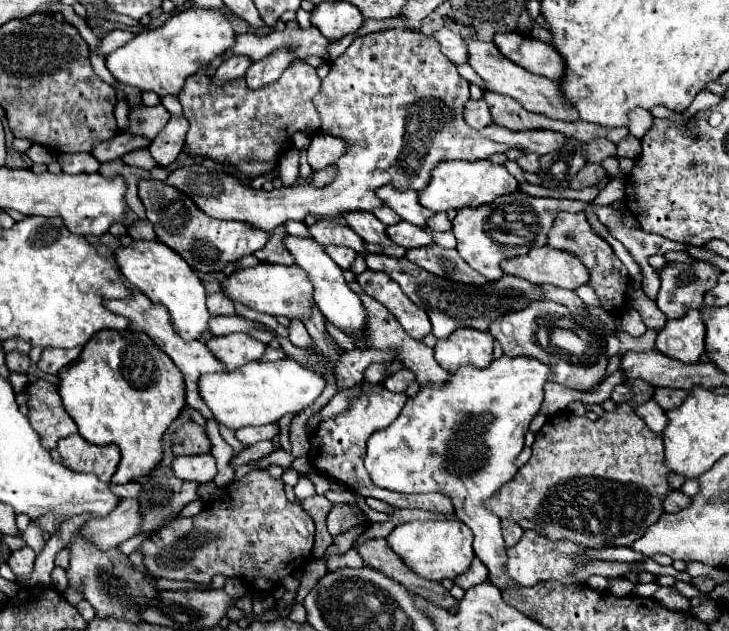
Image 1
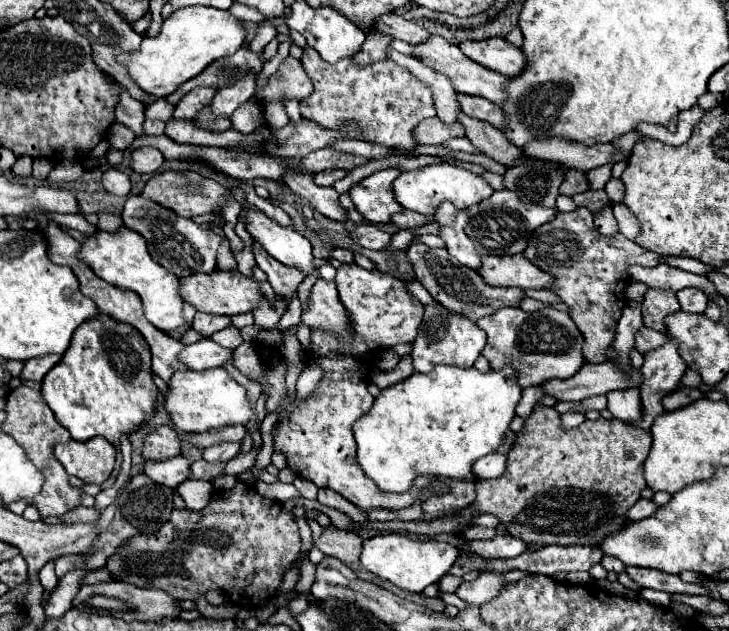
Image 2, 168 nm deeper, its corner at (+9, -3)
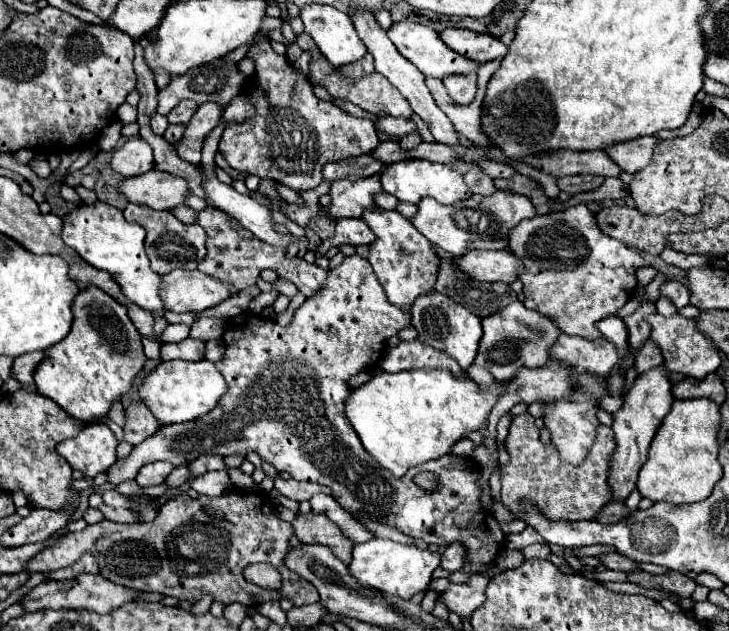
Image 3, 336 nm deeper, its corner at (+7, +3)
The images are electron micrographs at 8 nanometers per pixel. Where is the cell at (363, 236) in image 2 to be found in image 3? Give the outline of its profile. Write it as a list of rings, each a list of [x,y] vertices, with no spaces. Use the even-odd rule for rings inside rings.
[[[341,218],[335,224],[335,236],[321,243],[316,257],[325,256],[330,248],[341,244],[359,246],[359,244],[371,244],[371,242],[373,242],[373,232],[361,218]]]

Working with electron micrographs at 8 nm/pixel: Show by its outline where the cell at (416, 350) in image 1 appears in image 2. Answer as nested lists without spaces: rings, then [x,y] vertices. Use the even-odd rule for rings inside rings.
[[[319,278],[311,288],[309,308],[303,312],[303,324],[307,324],[309,328],[333,332],[343,338],[353,338],[347,308],[343,306],[335,284],[325,282],[323,278]]]

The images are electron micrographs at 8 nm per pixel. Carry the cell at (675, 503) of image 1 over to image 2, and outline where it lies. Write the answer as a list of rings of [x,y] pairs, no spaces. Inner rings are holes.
[[[639,500],[639,502],[631,508],[629,516],[631,516],[631,520],[643,520],[643,518],[647,518],[649,514],[655,514],[657,508],[659,508],[659,506],[657,506],[653,500]]]

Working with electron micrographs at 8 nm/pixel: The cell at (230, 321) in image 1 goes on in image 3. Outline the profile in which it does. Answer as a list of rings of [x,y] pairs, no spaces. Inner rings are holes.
[[[169,324],[161,334],[161,342],[181,342],[187,336],[189,336],[187,324]]]

